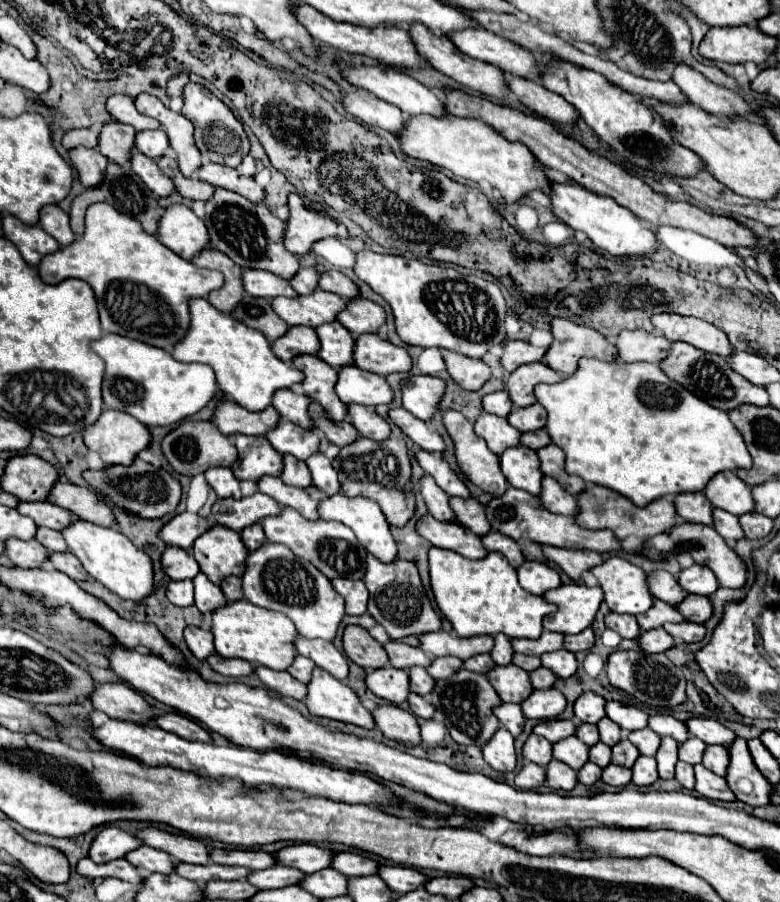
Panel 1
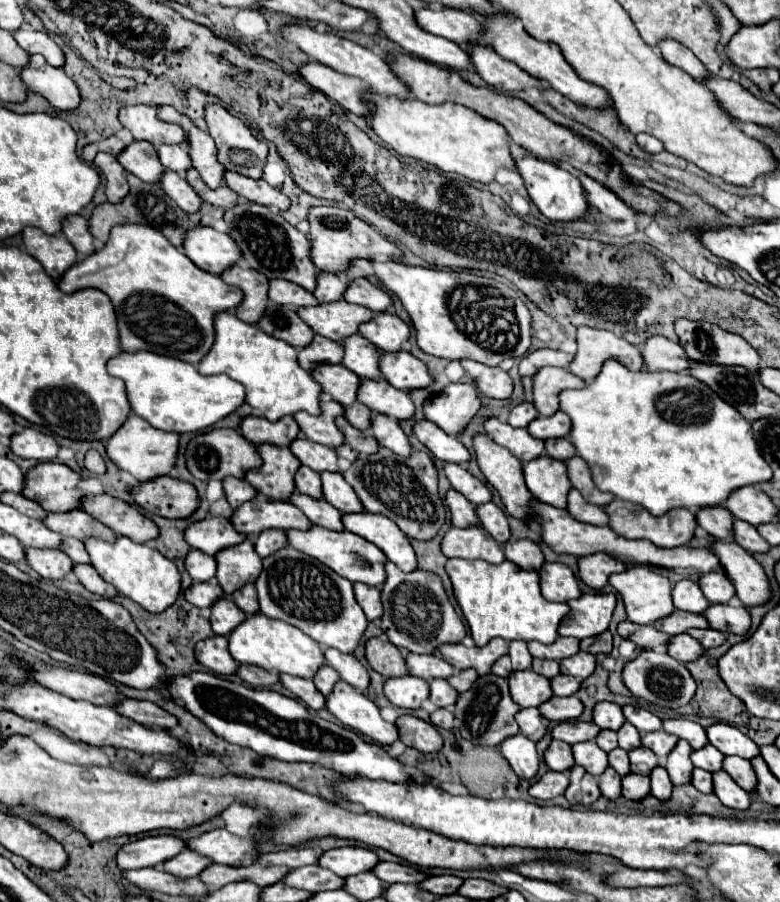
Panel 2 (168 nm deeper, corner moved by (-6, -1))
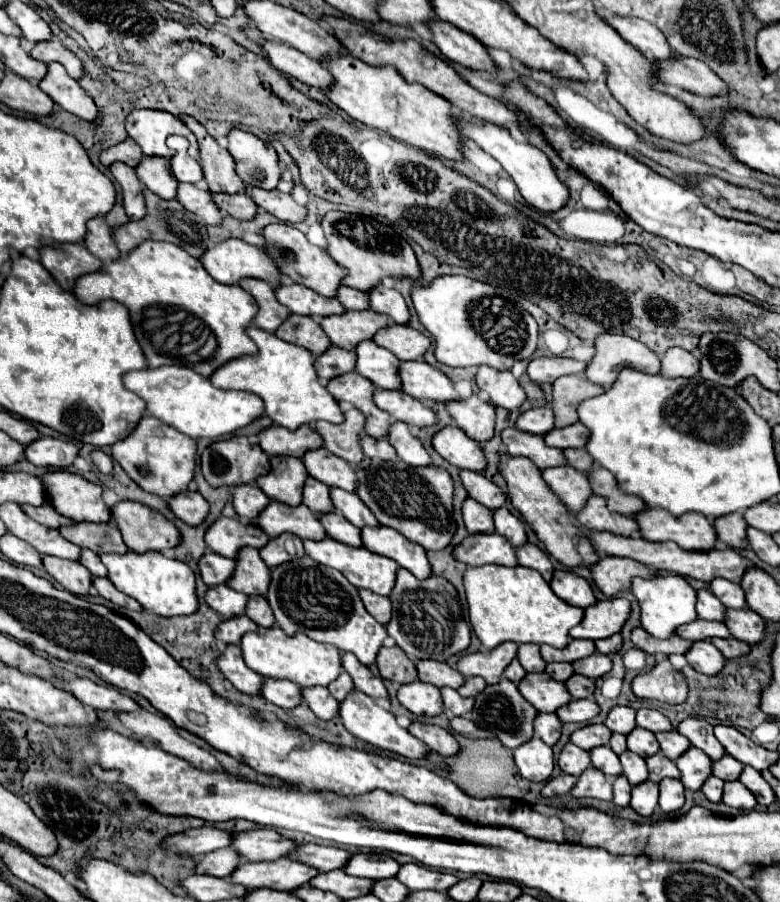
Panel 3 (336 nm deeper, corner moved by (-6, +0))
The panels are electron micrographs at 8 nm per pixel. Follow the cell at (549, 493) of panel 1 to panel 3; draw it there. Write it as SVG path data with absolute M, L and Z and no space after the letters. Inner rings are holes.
M589 497L587 505L577 513L577 523L587 531L609 531L621 537L633 537L639 533L639 525L633 517L611 513L603 497Z

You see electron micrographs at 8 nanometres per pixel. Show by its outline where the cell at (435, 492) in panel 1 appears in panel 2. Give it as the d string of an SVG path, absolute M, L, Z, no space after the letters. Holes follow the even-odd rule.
M449 490L445 494L445 504L451 512L451 522L453 526L457 528L467 528L467 526L473 526L473 524L479 524L477 520L477 514L475 514L475 506L463 496L459 494L457 490Z

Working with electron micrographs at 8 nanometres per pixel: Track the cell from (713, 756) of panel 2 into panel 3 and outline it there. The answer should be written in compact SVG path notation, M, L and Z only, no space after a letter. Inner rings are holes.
M725 755L719 761L713 761L713 775L723 781L737 781L743 771L743 765L739 761L733 761L733 757Z

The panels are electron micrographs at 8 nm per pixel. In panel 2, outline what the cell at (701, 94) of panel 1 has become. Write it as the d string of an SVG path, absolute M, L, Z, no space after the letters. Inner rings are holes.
M663 40L659 44L661 54L665 58L665 62L669 62L671 66L677 66L679 70L687 72L691 78L703 82L705 78L709 78L709 72L705 70L705 66L695 58L693 52L689 52L685 46L681 46L675 40Z

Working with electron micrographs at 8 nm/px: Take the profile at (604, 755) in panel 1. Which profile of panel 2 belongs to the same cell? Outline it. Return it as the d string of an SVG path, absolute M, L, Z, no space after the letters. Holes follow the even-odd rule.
M615 748L615 750L611 750L607 756L609 756L609 766L611 766L619 776L629 774L629 756L627 756L625 750Z

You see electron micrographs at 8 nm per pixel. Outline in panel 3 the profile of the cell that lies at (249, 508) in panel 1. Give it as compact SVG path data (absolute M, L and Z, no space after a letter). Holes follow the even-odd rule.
M271 501L267 509L263 509L255 521L269 537L279 537L281 533L293 533L301 539L321 541L325 539L325 529L319 517L309 511L309 507L289 507L279 501Z

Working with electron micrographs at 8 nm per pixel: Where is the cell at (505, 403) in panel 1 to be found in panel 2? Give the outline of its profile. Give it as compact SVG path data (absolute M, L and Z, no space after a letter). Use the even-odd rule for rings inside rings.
M521 402L521 404L517 404L517 406L509 412L507 422L509 422L511 426L515 426L515 428L527 428L527 424L529 424L531 420L535 420L535 418L537 418L535 406L531 406L531 402Z

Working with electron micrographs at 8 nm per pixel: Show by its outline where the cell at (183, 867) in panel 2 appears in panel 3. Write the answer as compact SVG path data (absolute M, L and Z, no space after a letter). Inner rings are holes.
M227 847L201 857L197 861L195 871L203 875L213 875L213 877L229 877L229 873L233 873L233 869L237 869L239 863L241 863L239 853L235 853L233 847Z

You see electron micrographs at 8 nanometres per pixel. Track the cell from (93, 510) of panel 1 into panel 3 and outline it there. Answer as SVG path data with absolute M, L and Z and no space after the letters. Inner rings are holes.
M121 501L111 509L111 513L125 545L137 553L173 549L181 541L177 527L159 511L149 509L143 503Z

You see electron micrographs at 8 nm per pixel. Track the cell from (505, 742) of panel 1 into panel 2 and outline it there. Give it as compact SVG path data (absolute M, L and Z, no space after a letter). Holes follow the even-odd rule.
M515 734L513 738L507 738L505 742L501 742L499 750L517 776L533 778L537 774L539 756L535 750L535 742L531 742L523 734Z

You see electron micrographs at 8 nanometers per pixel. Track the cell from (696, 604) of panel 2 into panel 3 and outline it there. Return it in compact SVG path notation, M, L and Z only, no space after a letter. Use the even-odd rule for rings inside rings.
M707 589L697 591L697 613L701 619L707 621L721 621L725 623L725 615L727 615L727 607Z

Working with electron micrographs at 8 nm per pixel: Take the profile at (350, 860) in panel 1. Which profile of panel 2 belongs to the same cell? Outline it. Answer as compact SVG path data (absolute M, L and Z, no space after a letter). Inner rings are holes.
M377 862L377 866L373 866L373 870L369 870L369 872L375 874L377 878L381 878L381 882L385 882L385 884L395 884L395 882L415 884L427 876L421 870L417 870L415 866L399 864L399 862Z

